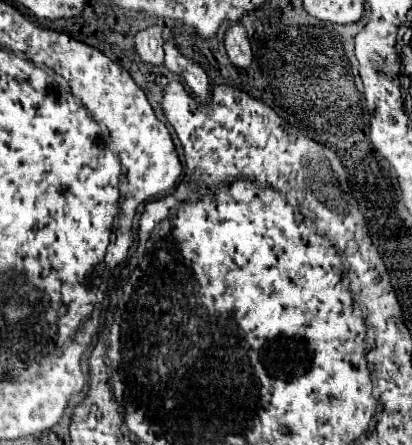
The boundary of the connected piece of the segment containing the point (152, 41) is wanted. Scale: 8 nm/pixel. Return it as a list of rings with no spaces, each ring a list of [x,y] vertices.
[[[156,24],[144,28],[136,34],[136,52],[148,64],[162,64],[164,62],[162,44],[164,44],[162,28]]]

